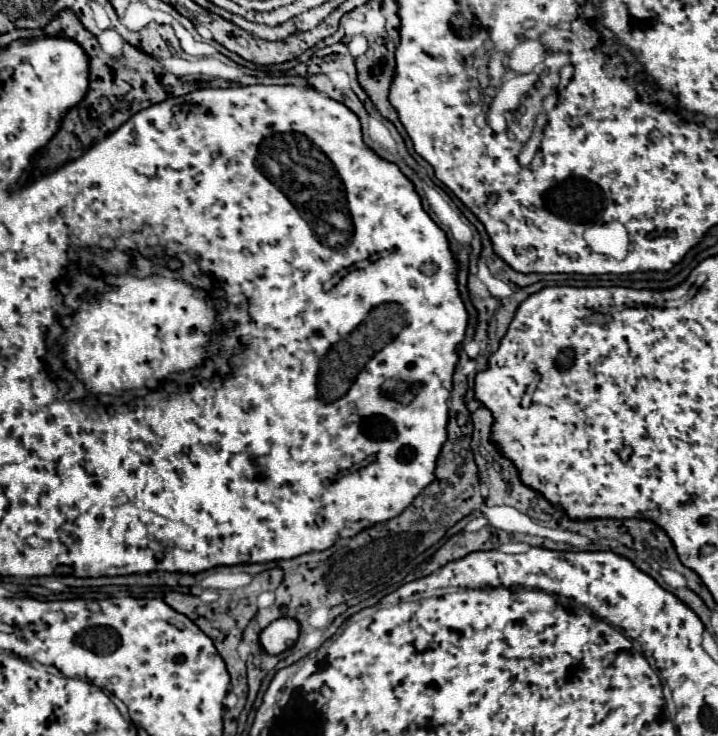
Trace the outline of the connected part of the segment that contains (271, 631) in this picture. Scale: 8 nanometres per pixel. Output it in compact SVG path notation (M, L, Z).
M281 617L267 625L261 635L259 635L259 645L269 653L269 655L279 655L287 651L289 647L295 645L299 637L299 623L289 617Z

